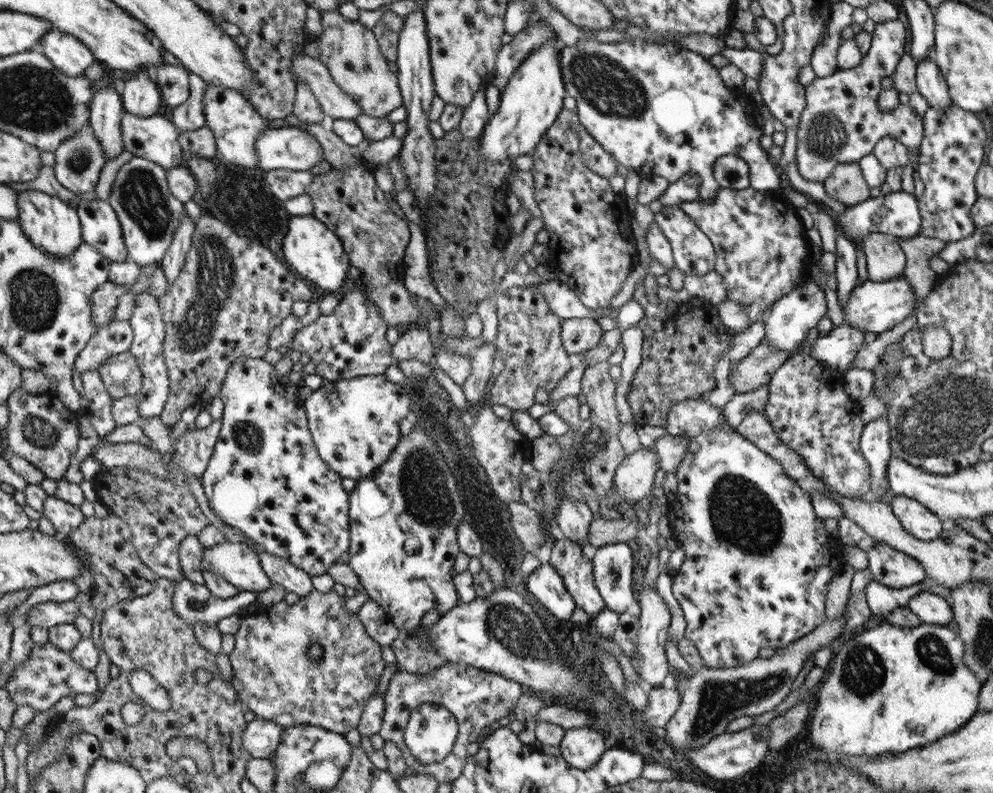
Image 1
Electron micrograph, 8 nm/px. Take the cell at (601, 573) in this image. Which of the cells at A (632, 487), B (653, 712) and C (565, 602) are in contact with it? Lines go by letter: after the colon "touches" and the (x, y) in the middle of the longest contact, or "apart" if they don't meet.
A: apart
B: apart
C: apart

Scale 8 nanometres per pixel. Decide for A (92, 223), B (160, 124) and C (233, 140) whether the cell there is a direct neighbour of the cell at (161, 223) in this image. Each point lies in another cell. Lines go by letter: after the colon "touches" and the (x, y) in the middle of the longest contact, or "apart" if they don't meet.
A: touches (121, 229)
B: touches (152, 161)
C: apart

